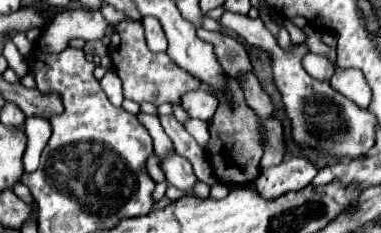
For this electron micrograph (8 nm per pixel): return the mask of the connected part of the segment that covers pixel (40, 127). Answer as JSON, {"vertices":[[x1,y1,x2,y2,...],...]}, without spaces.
{"vertices":[[27,117,25,133,27,133,27,151,23,155,25,171,35,171,39,167,39,155,51,137,51,123,47,123,47,119,43,119,43,117,41,119]]}

